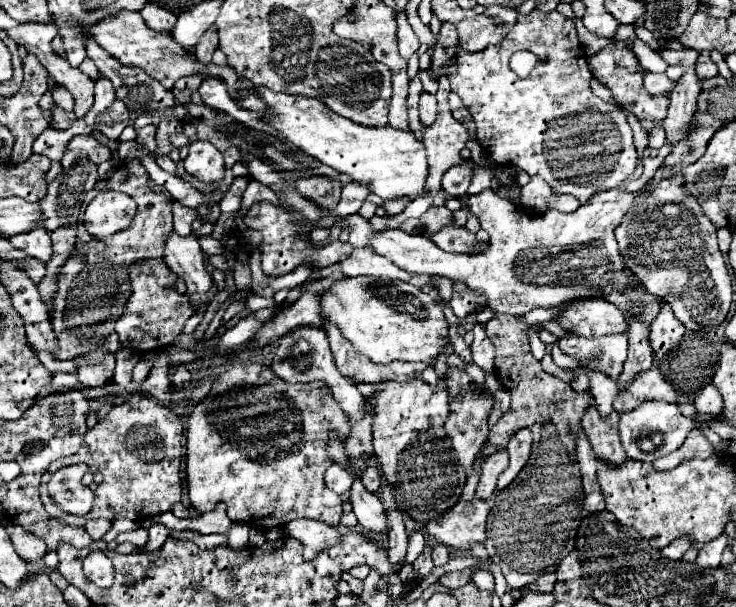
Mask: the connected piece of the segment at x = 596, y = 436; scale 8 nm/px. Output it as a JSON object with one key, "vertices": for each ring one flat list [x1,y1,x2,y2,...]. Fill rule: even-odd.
{"vertices":[[589,408,585,418,581,420,583,430,587,432,587,438,591,442,591,448,595,450,597,458,607,458,607,462,623,462,623,458,627,458,627,454,623,454,623,446,619,442,619,412,613,410,607,418,599,420,589,416,593,414,593,410]]}

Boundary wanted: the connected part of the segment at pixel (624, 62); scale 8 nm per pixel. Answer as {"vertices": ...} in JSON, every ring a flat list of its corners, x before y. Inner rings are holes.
{"vertices":[[603,48,601,52,597,52,597,54,593,54,589,58,589,66,591,66,593,76,611,90,613,98,619,100,623,106,627,106,639,120,653,122,653,120,663,120,667,116,669,100,659,96,659,94,657,96,649,96,643,90,641,76,631,76,631,74,639,74,643,70,639,66,639,62,635,62,635,54,627,54,623,48]]}

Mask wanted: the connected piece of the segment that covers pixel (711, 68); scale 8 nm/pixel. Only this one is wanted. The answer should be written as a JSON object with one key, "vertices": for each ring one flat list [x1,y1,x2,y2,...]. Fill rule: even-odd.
{"vertices":[[701,52,701,54,699,54,697,64,695,64,695,72,697,72,697,78,699,78,699,80,717,74,717,66,711,62,709,52]]}

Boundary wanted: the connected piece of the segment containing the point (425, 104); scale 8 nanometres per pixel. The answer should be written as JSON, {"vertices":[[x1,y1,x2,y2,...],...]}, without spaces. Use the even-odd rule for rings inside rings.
{"vertices":[[423,92,419,96,419,114,421,114,421,122,423,124,431,124,437,116,437,100,433,94]]}

